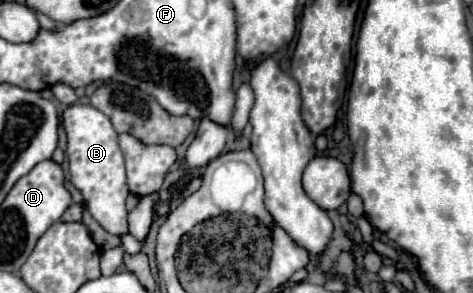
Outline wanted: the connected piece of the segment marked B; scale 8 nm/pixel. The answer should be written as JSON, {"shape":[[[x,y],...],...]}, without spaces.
{"shape":[[[73,104],[63,112],[63,128],[67,132],[67,158],[71,184],[83,194],[85,208],[91,216],[109,232],[127,232],[127,210],[125,200],[129,196],[125,180],[125,162],[117,144],[117,132],[111,120],[89,104]]]}

